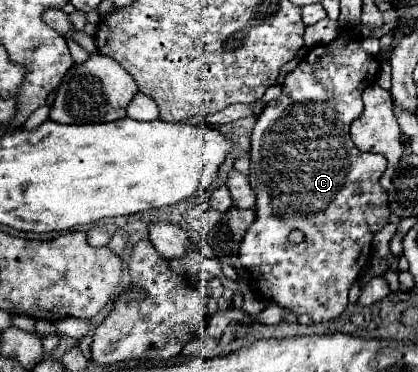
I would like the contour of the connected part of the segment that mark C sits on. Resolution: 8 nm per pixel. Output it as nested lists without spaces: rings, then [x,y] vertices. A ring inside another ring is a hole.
[[[349,30],[347,32],[341,32],[335,40],[331,40],[329,44],[323,44],[323,46],[313,46],[307,56],[303,56],[303,60],[299,62],[299,66],[295,70],[291,70],[283,82],[283,90],[281,90],[281,96],[273,102],[269,102],[263,112],[257,116],[257,122],[255,122],[255,128],[253,128],[253,134],[251,134],[251,186],[253,190],[257,192],[257,208],[255,208],[255,222],[249,226],[249,230],[245,232],[245,238],[241,242],[241,248],[239,248],[239,260],[243,266],[247,268],[257,268],[261,272],[263,278],[259,278],[257,286],[259,290],[263,292],[261,296],[263,298],[271,298],[273,302],[277,302],[279,306],[283,308],[289,308],[293,310],[297,316],[299,314],[309,314],[315,322],[329,322],[329,320],[335,320],[337,316],[343,314],[343,310],[347,308],[347,292],[349,292],[349,286],[357,280],[361,268],[365,266],[365,262],[371,258],[371,240],[373,236],[389,222],[389,204],[387,204],[387,192],[381,188],[379,180],[383,176],[383,172],[387,170],[387,158],[381,156],[381,154],[373,154],[373,152],[361,152],[353,142],[351,142],[351,136],[349,136],[349,126],[355,118],[361,116],[363,112],[363,102],[361,102],[361,94],[367,86],[375,84],[375,78],[377,78],[377,72],[379,72],[379,60],[377,56],[371,56],[367,54],[361,44],[359,44],[359,34],[355,30]],[[289,110],[299,110],[303,114],[301,120],[295,120],[293,114],[287,112]],[[293,230],[301,230],[305,240],[301,244],[291,244],[289,242],[289,232]]]

